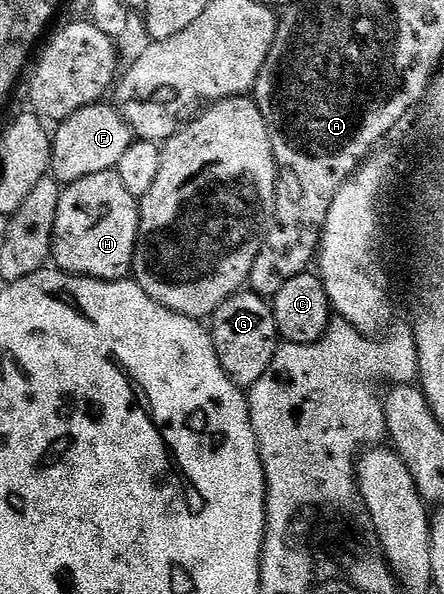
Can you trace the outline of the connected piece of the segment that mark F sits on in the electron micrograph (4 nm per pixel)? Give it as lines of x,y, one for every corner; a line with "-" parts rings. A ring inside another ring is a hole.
97,102
75,112
70,118
59,121
52,139
51,175
56,175
60,186
67,186
86,178
90,174
111,172
130,150
134,133
119,111
111,103
-
109,104
109,105
108,105

